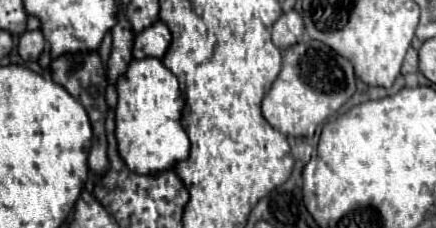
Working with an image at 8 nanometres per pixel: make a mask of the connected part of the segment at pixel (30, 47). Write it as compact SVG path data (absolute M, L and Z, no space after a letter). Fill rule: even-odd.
M41 30L35 32L25 32L19 40L19 56L29 62L29 60L37 60L39 54L45 48L45 38L41 34Z

